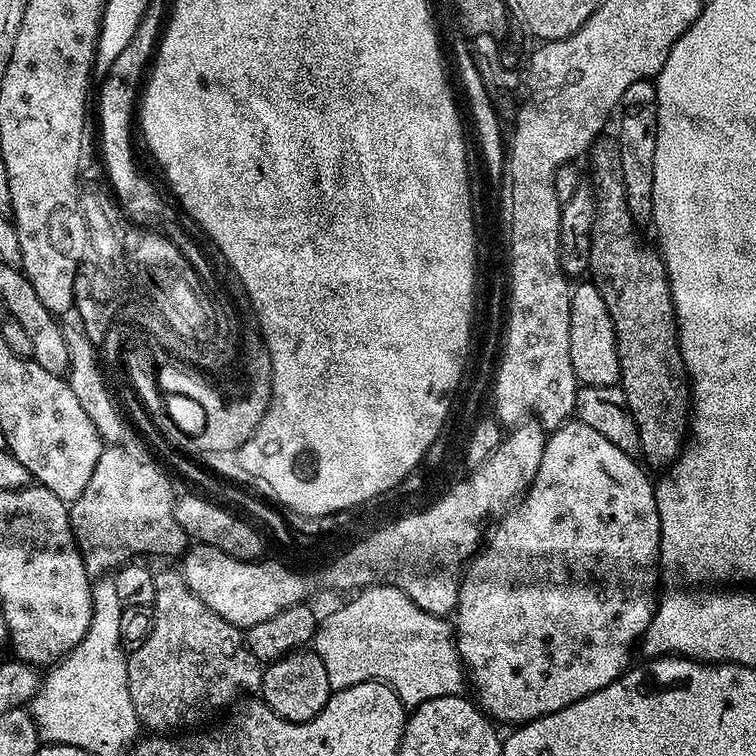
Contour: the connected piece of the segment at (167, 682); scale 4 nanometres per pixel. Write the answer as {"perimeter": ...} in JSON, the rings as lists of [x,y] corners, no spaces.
{"perimeter":[[[157,571],[153,580],[154,600],[152,602],[152,613],[154,614],[154,630],[150,630],[150,638],[146,638],[146,642],[142,642],[142,646],[138,646],[138,650],[127,653],[128,669],[126,670],[126,678],[130,686],[130,702],[134,702],[136,719],[140,721],[141,725],[156,734],[176,734],[181,730],[192,730],[200,726],[195,726],[195,724],[202,723],[207,712],[216,712],[219,708],[226,707],[227,704],[233,703],[232,705],[235,705],[245,694],[255,693],[260,687],[262,665],[260,661],[254,658],[254,654],[250,654],[245,633],[241,629],[235,628],[230,622],[226,622],[226,618],[218,618],[218,614],[214,614],[214,610],[210,610],[210,606],[206,606],[206,602],[202,602],[202,598],[198,598],[198,594],[194,594],[194,590],[190,590],[190,586],[186,586],[186,582],[179,571]]]}

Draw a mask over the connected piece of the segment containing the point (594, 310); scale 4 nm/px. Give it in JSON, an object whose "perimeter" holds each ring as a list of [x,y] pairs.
{"perimeter":[[[590,282],[575,285],[572,288],[572,301],[570,302],[570,362],[574,362],[574,374],[581,385],[610,386],[620,383],[620,363],[616,349],[616,331],[614,322],[610,318],[610,310],[606,310],[606,302],[602,294]]]}

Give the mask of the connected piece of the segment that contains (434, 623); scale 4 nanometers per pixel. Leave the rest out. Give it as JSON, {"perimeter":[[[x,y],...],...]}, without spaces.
{"perimeter":[[[371,584],[368,588],[359,589],[353,596],[356,597],[349,604],[334,609],[316,625],[314,651],[318,658],[322,658],[326,678],[330,678],[330,686],[334,690],[367,680],[380,680],[395,690],[408,710],[422,702],[430,702],[430,698],[458,696],[465,691],[466,669],[456,649],[456,629],[445,617],[422,610],[410,597],[402,594],[402,590],[389,584]]]}

